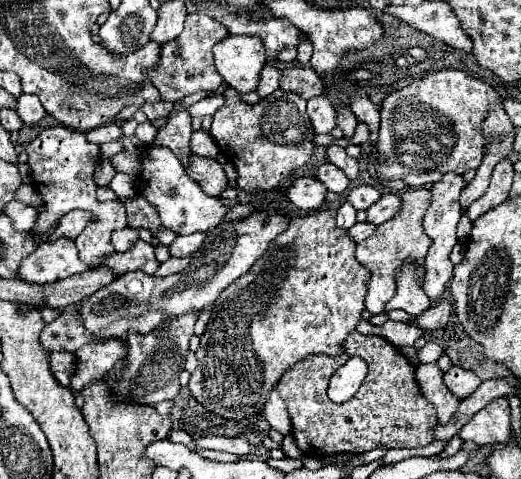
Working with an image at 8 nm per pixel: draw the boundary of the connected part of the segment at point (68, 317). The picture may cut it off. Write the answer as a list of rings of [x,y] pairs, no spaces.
[[[68,305],[56,321],[48,323],[40,333],[40,345],[50,352],[76,351],[84,343],[96,343],[96,337],[90,337],[90,331],[82,325],[80,305]]]

